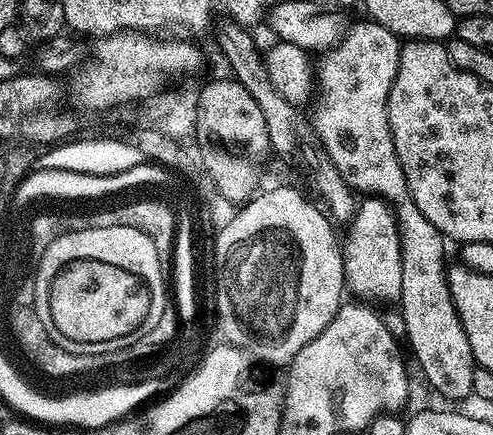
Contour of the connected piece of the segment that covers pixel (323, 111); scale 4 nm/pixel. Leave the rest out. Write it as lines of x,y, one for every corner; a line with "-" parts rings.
362,22
355,23
352,27
350,24
333,49
324,50
318,56
319,63
317,59
317,66
313,71
313,79
317,84
317,94
313,99
315,112
310,112
309,118
315,128
315,135
323,142
323,147
329,153
333,165
337,165
345,182
356,192
364,191
364,196
378,197
394,208
401,249
401,291
397,303
398,306
403,306
400,308
405,317
406,342
411,343
411,351
423,370
422,378
429,384
432,392
440,391
447,399
468,398
473,389
473,373
477,364
473,349
469,349
469,337
465,337
465,329
461,325
447,284
448,244
443,234
433,225
433,221
429,221
429,217
425,217
425,213
417,209
409,185
405,181
401,161
397,161
397,149
393,145
393,133
389,129
387,102
394,78
397,77
401,39
389,29
385,29
385,25

